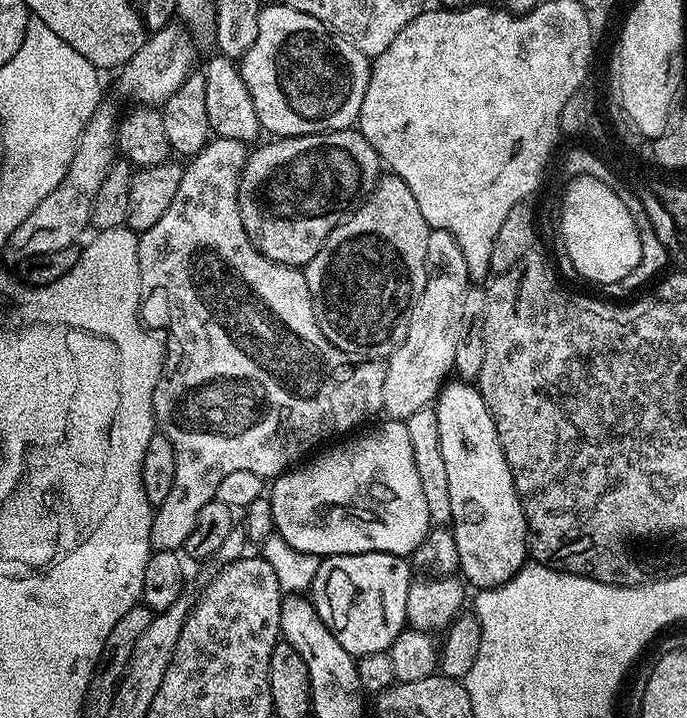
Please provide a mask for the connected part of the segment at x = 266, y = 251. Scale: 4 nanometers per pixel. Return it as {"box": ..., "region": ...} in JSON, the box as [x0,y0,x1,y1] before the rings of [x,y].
{"box":[240,127,382,269],"region":[[[355,127],[269,141],[249,155],[240,175],[242,226],[267,260],[303,269],[322,250],[326,237],[358,211],[375,190],[382,161]]]}

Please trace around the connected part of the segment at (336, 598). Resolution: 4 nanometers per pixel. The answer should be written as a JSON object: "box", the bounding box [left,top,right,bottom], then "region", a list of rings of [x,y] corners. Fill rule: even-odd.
{"box":[310,552,413,658],"region":[[[389,552],[326,556],[314,575],[310,599],[318,618],[338,638],[342,650],[359,658],[387,652],[394,638],[404,631],[408,623],[406,594],[410,594],[413,579],[413,565],[405,557]]]}

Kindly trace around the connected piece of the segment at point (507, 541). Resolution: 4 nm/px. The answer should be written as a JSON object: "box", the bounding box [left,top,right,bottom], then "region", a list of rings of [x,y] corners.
{"box":[434,382,529,589],"region":[[[448,382],[441,387],[440,395],[434,401],[436,409],[436,418],[438,420],[438,442],[442,446],[442,459],[446,462],[446,482],[450,485],[450,510],[452,511],[451,529],[454,534],[454,542],[458,542],[458,562],[460,563],[459,575],[463,577],[469,585],[473,584],[473,589],[482,588],[498,588],[505,584],[519,568],[524,567],[529,559],[528,550],[528,527],[526,526],[526,518],[524,511],[520,505],[520,499],[516,493],[516,484],[512,481],[512,471],[506,462],[506,458],[502,454],[502,446],[498,442],[498,430],[494,426],[494,418],[490,414],[490,410],[486,406],[486,402],[482,398],[479,387],[472,382]]]}

